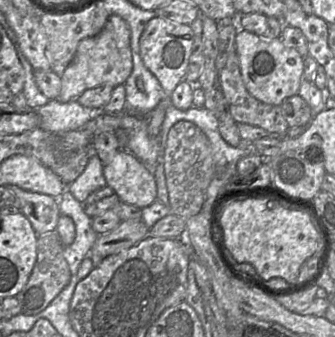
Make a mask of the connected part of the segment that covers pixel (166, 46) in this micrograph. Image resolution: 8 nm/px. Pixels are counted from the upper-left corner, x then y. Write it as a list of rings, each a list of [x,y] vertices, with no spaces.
[[[156,16],[154,18],[152,18],[146,25],[141,37],[140,37],[140,41],[139,41],[139,47],[140,47],[140,56],[141,56],[141,59],[145,65],[145,67],[158,79],[159,83],[161,84],[161,87],[164,91],[164,99],[157,105],[157,107],[152,110],[148,115],[139,115],[139,116],[148,116],[148,120],[147,120],[147,132],[148,132],[148,135],[151,137],[151,138],[157,138],[159,136],[159,133],[160,133],[160,130],[161,130],[161,126],[162,126],[162,123],[164,121],[164,118],[165,118],[165,114],[166,114],[166,110],[168,108],[170,104],[170,96],[172,94],[172,92],[174,91],[174,89],[177,87],[177,85],[185,79],[185,75],[186,75],[186,72],[187,72],[187,67],[188,67],[188,64],[189,64],[189,59],[190,59],[190,56],[191,56],[191,51],[192,51],[192,46],[193,46],[193,40],[194,40],[194,33],[193,33],[193,30],[191,28],[190,25],[188,24],[181,24],[181,23],[177,23],[177,22],[174,22],[174,21],[171,21],[171,20],[168,20],[168,19],[165,19],[163,17],[159,17],[159,16]]]

